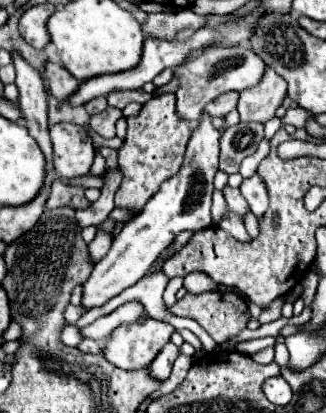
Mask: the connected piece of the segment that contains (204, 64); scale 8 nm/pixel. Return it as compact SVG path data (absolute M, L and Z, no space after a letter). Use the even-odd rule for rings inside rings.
M210 48L198 58L178 66L174 70L174 76L178 78L178 90L176 90L176 110L180 118L186 120L198 120L202 116L202 110L208 102L218 98L224 92L242 92L250 86L256 86L264 74L266 64L262 58L258 58L250 48L238 48L238 50L222 50L222 48Z

